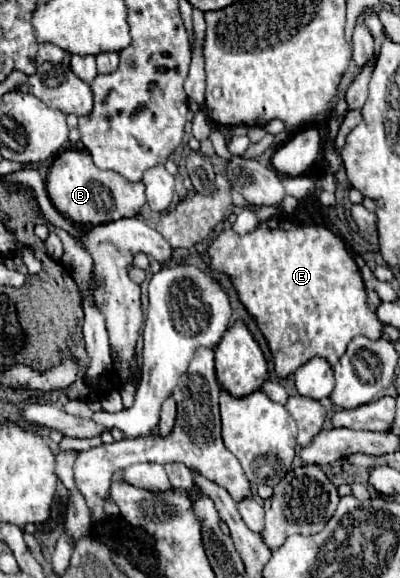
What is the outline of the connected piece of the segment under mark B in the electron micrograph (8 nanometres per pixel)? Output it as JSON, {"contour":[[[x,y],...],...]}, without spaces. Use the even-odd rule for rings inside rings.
{"contour":[[[63,150],[49,168],[47,194],[53,206],[69,220],[77,224],[101,224],[119,218],[137,216],[145,204],[145,186],[141,182],[129,182],[113,170],[101,170],[93,164],[91,156],[81,150]]]}

